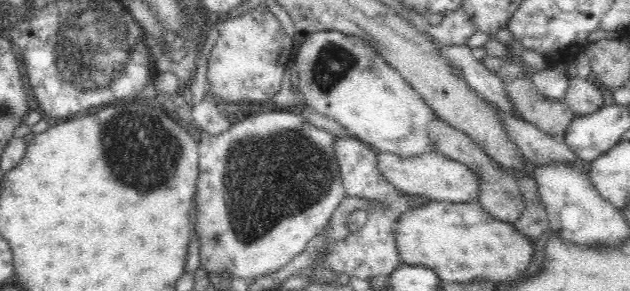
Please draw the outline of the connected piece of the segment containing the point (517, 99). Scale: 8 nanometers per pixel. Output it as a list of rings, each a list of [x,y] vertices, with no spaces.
[[[506,60],[496,73],[505,82],[507,93],[511,98],[511,103],[515,108],[515,112],[517,112],[517,116],[520,116],[530,124],[536,125],[538,129],[548,136],[564,139],[567,128],[577,115],[568,108],[568,105],[563,100],[544,96],[536,88],[533,80],[522,73],[522,69],[516,65],[514,60]]]

